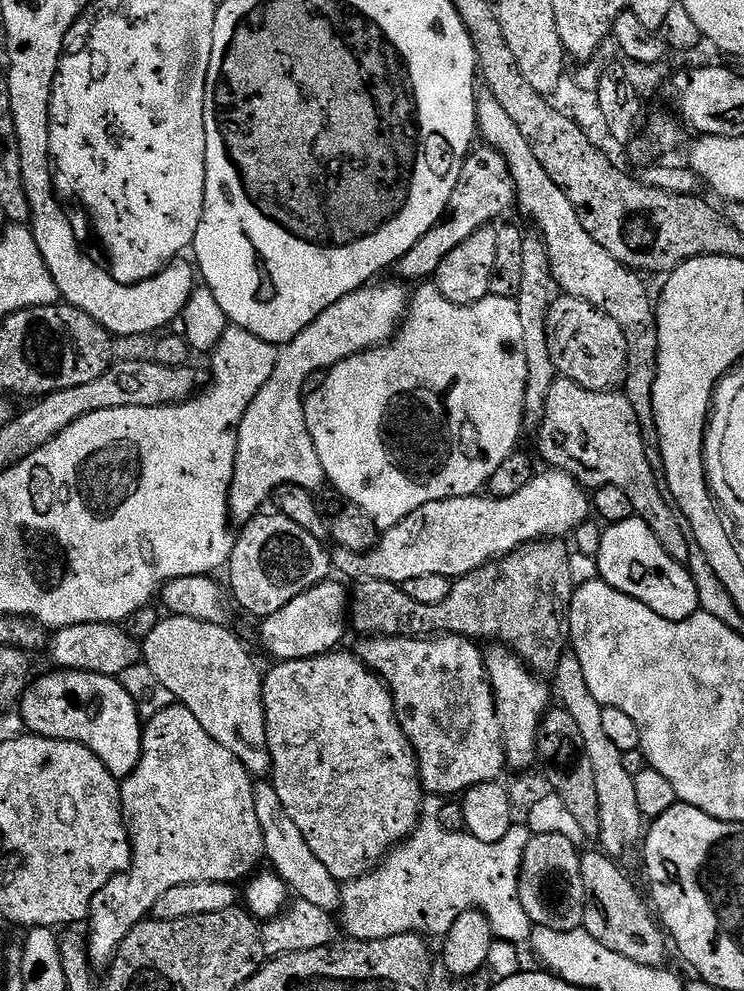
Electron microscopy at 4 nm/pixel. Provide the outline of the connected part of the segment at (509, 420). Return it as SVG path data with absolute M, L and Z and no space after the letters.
M424 282L417 292L410 296L408 315L394 339L383 348L373 348L370 352L360 352L357 356L335 364L328 373L326 386L312 395L306 404L308 429L314 438L314 446L320 452L322 466L326 470L327 479L345 497L349 504L357 504L366 514L372 516L376 527L383 530L392 528L402 522L418 506L426 506L426 502L438 502L446 498L459 496L475 496L487 485L488 480L517 451L520 431L526 425L524 415L524 391L526 390L526 354L521 348L522 325L519 317L519 306L511 296L488 295L477 304L452 304L436 289L435 283Z

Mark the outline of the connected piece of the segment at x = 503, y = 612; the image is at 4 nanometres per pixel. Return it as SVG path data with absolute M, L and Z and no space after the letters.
M549 538L546 540L535 540L533 544L524 544L520 548L516 548L509 556L500 557L495 566L489 566L478 572L471 572L468 576L461 576L453 583L450 590L450 598L446 598L446 602L442 602L438 606L422 606L422 602L414 602L414 598L410 598L410 594L406 594L403 587L399 584L391 584L385 580L361 580L355 585L354 591L350 596L350 624L351 627L357 628L361 632L361 637L371 638L374 636L410 636L413 638L435 638L441 634L449 636L467 636L473 642L481 642L480 640L496 640L501 645L507 646L511 651L515 652L533 672L537 674L555 673L556 667L560 665L560 660L564 657L565 652L570 648L570 637L572 631L568 625L568 615L572 609L572 596L575 594L578 584L572 581L572 560L568 557L568 548L564 545L565 541L560 538Z

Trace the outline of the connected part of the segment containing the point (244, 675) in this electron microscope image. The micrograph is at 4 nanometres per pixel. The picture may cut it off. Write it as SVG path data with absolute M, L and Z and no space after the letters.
M171 615L143 641L142 658L159 685L190 709L219 745L250 766L270 746L264 676L230 629L227 625Z

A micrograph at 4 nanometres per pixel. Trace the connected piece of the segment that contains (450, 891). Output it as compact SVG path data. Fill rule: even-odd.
M440 796L425 797L421 804L420 821L412 835L403 844L397 845L371 872L347 885L341 895L340 907L340 922L347 937L354 940L381 940L415 932L442 938L453 928L457 918L477 910L490 922L497 939L510 941L517 946L531 939L534 925L522 906L520 874L522 858L534 834L522 822L513 823L505 838L496 843L481 842L465 831L448 831L440 820L445 803Z

